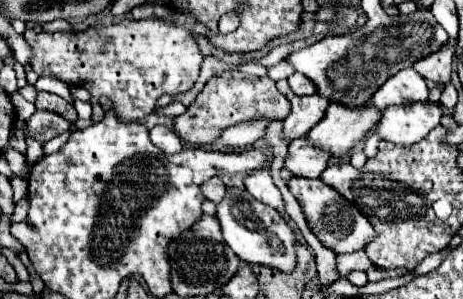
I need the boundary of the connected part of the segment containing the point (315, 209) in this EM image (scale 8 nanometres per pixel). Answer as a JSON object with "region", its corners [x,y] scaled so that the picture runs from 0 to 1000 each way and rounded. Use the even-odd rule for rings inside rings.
{"region":[[[624,595],[620,622],[629,629],[633,656],[650,682],[659,736],[663,736],[672,776],[693,803],[698,823],[715,829],[724,849],[780,836],[780,829],[788,829],[810,796],[810,769],[797,749],[797,736],[758,676],[749,676],[745,662],[737,662],[715,622],[698,615],[689,595],[685,602]]]}

